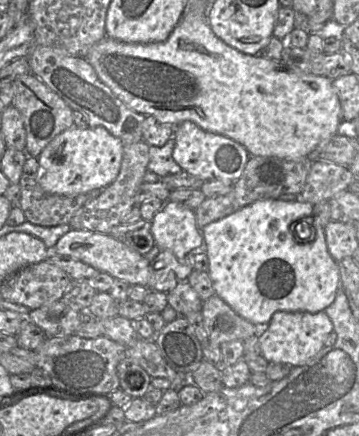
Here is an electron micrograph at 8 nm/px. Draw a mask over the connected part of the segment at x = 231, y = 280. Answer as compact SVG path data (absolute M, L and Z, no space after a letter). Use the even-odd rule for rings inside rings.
M280 199L258 200L209 223L201 233L209 260L208 274L215 294L235 313L257 327L267 327L276 312L315 314L324 311L334 302L340 288L340 271L337 262L329 253L324 227L314 215L311 203ZM295 223L310 226L314 239L307 242L298 241L293 232Z

